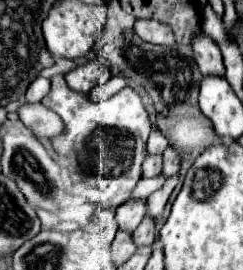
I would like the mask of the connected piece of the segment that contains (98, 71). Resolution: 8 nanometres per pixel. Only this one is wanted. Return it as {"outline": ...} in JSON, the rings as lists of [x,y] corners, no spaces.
{"outline":[[[92,60],[84,66],[78,66],[74,68],[72,72],[68,72],[66,76],[66,82],[68,86],[74,90],[74,92],[82,92],[82,94],[90,94],[90,90],[98,84],[104,84],[110,80],[110,68],[100,62],[100,60]]]}

